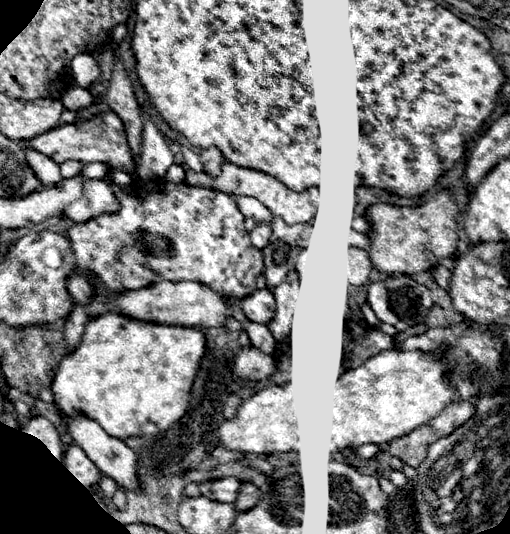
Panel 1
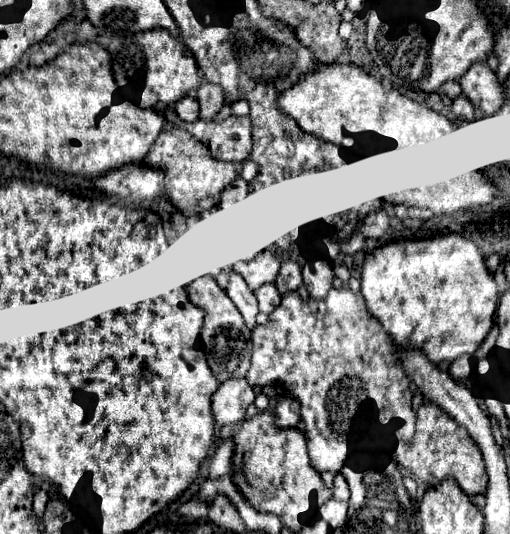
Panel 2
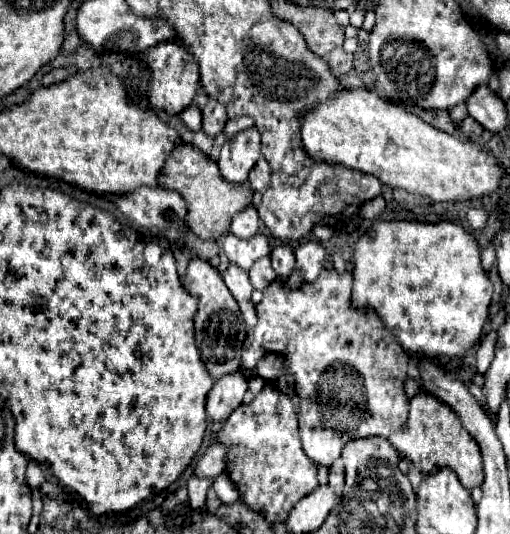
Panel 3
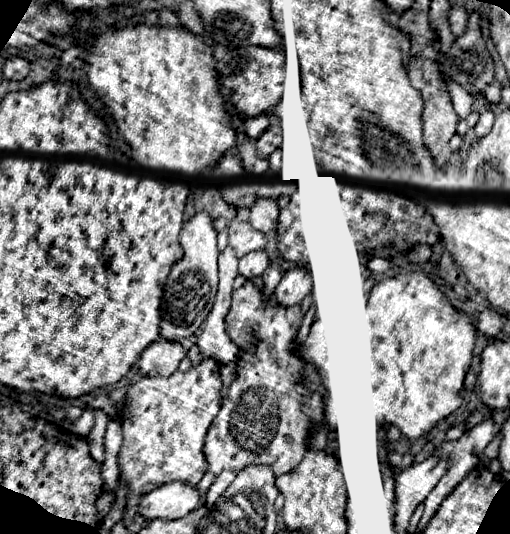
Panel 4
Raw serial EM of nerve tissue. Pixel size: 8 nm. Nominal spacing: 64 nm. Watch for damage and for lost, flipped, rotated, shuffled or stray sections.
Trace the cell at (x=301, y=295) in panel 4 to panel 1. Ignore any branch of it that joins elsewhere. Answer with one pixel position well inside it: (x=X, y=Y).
(x=260, y=307)

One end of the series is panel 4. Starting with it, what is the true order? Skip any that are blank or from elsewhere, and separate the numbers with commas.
4, 3, 2, 1

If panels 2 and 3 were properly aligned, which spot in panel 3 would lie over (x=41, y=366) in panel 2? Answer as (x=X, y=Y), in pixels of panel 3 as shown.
(x=35, y=350)

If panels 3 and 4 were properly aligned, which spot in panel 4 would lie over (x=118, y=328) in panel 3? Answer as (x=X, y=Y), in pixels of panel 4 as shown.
(x=103, y=236)

